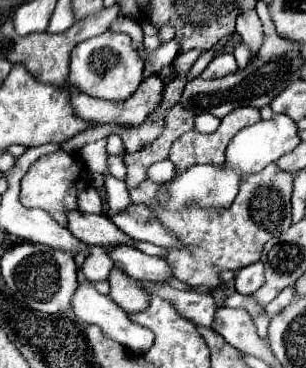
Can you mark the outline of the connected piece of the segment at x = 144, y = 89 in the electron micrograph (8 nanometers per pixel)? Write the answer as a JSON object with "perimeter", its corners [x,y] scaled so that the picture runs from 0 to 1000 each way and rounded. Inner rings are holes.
{"perimeter":[[[516,207],[477,212],[451,245],[399,272],[399,277],[353,277],[333,266],[301,266],[275,250],[242,245],[235,234],[222,239],[229,255],[229,283],[248,315],[275,321],[281,332],[307,337],[458,337],[484,315],[484,299],[510,293],[510,277],[529,266],[529,217]]]}

